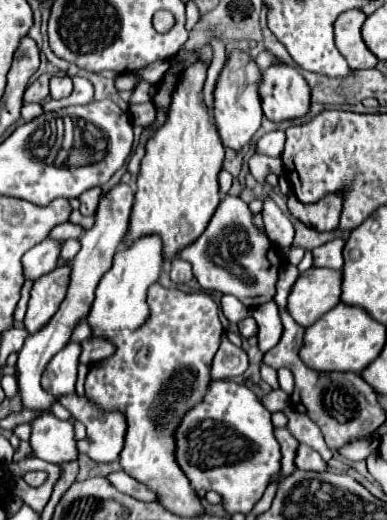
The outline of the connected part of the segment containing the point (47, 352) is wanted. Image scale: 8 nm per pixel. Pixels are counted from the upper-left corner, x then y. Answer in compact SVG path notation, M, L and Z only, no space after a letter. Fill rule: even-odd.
M115 184L107 194L101 196L97 212L95 212L95 224L91 230L85 230L81 236L81 250L75 256L71 268L71 282L69 282L69 290L67 290L67 298L61 302L57 316L53 316L49 320L49 324L45 324L41 330L29 334L25 338L25 344L19 352L19 360L17 360L17 372L19 372L19 392L21 392L21 406L23 410L33 410L37 412L35 418L39 418L41 414L47 414L51 410L51 406L57 402L55 396L51 396L49 392L45 392L39 384L41 380L41 372L45 370L45 364L69 342L75 326L89 314L93 298L95 298L95 288L101 280L101 276L111 268L113 264L113 254L119 250L125 232L127 232L127 224L129 224L129 216L131 216L131 206L133 206L133 196L135 190L129 184Z

